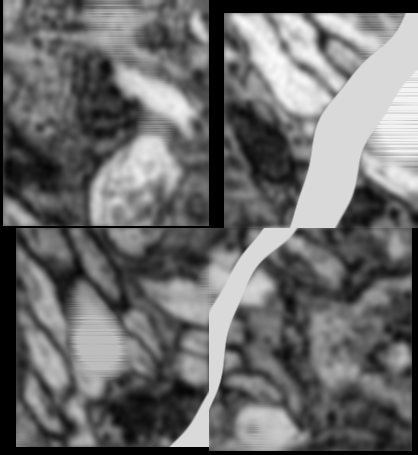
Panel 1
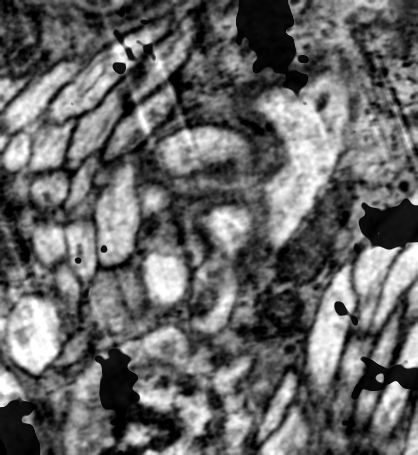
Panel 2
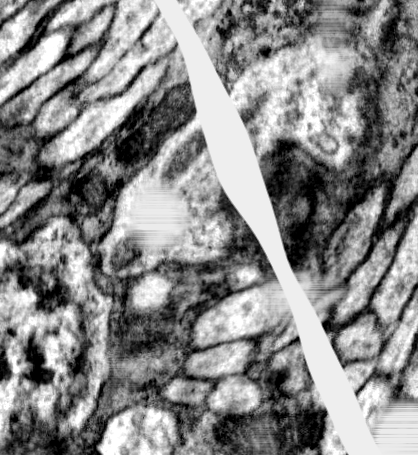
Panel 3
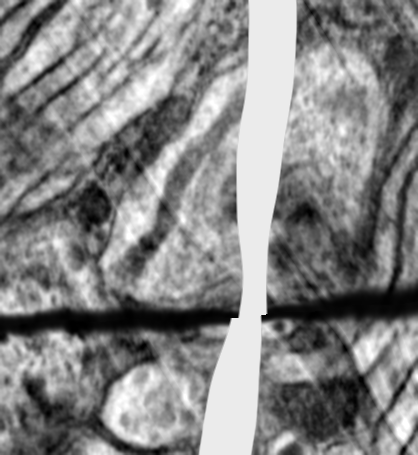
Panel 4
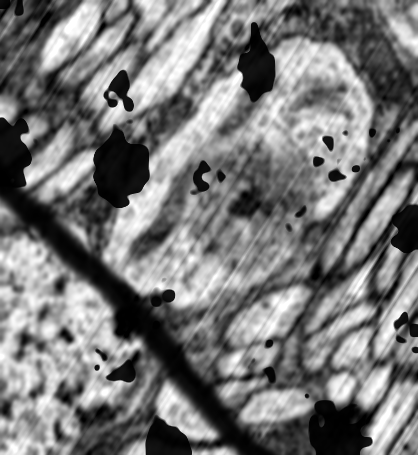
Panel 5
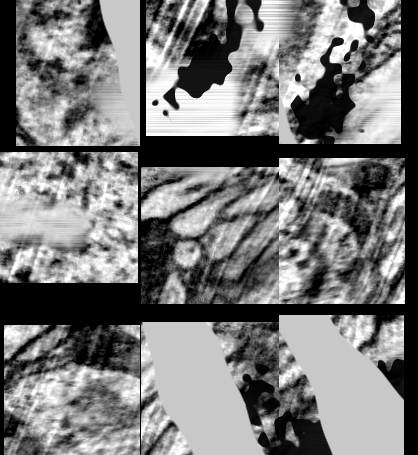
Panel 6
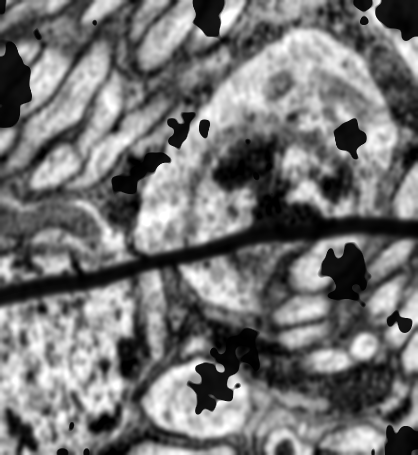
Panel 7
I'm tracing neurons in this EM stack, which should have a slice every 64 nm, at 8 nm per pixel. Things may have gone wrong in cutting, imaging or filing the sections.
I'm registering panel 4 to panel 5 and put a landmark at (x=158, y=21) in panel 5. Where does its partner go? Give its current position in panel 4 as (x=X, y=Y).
(x=150, y=22)

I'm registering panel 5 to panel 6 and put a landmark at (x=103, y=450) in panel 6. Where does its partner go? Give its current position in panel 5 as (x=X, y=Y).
(x=286, y=98)

